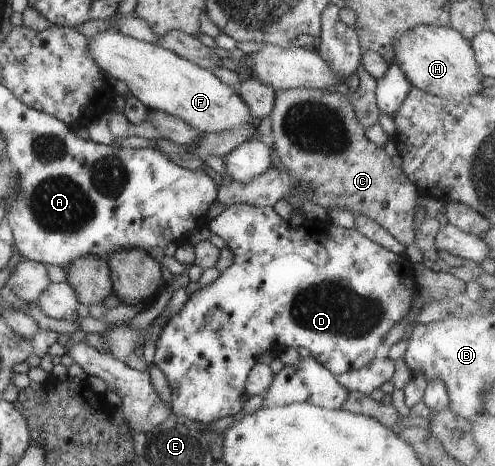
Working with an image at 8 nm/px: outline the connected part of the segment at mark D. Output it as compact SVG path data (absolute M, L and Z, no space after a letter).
M238 203L225 208L220 215L215 217L207 225L211 233L219 235L225 243L226 247L234 253L234 263L227 267L225 271L219 273L219 277L206 286L199 288L193 292L183 309L179 313L173 314L164 325L159 339L156 343L154 364L165 373L172 391L170 400L172 413L176 417L187 417L199 423L213 423L221 417L227 415L233 416L240 414L245 403L249 401L250 396L247 395L245 385L248 381L249 371L256 364L256 357L263 355L265 351L277 351L277 345L281 347L303 347L311 353L311 357L328 369L333 375L341 375L345 372L357 370L367 363L371 363L377 357L377 349L383 345L385 337L389 335L391 327L405 320L410 308L413 307L415 293L415 283L413 281L414 266L409 267L409 261L404 254L397 255L383 248L377 242L363 236L355 228L346 229L333 224L329 220L306 222L306 224L290 227L291 223L279 216L271 206L254 206Z

